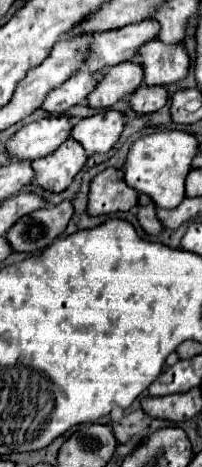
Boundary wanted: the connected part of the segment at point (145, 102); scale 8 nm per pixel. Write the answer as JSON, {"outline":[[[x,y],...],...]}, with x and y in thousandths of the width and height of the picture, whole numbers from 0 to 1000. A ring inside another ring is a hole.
{"outline":[[[698,182],[649,208],[639,208],[639,221],[668,238],[698,238],[698,242],[767,242],[787,238],[817,221],[827,221],[827,186],[807,182]]]}

